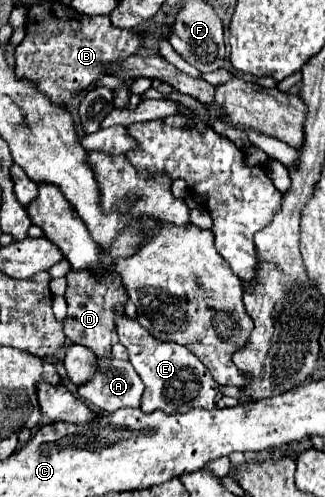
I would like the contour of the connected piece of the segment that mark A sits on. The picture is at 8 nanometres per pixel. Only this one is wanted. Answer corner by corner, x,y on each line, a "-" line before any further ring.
109,357
109,361
99,359
97,377
79,387
81,399
105,413
115,413
121,407
139,407
141,393
143,385
133,365
115,357

